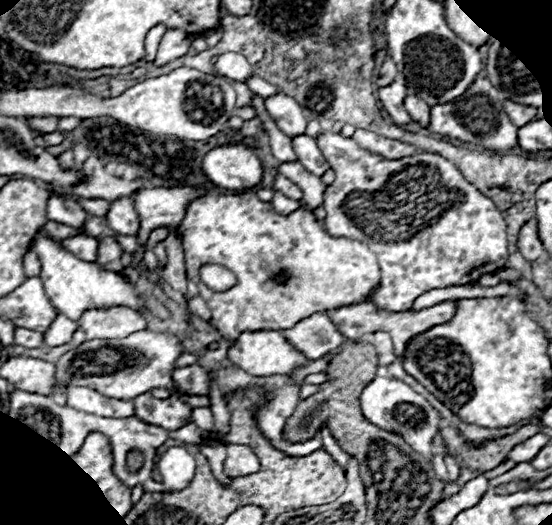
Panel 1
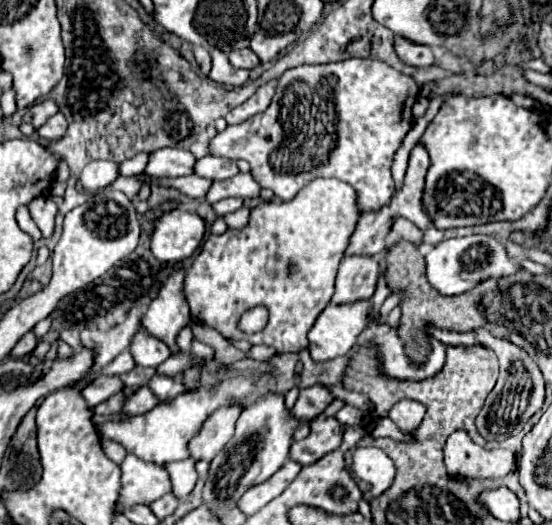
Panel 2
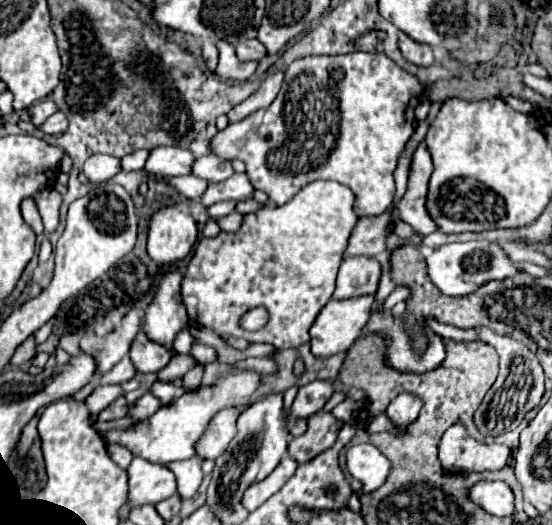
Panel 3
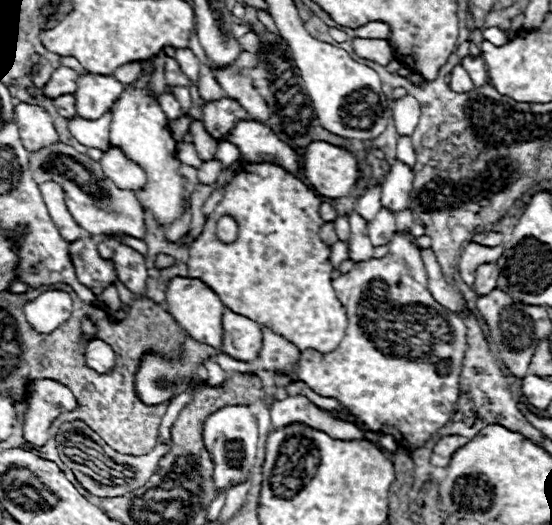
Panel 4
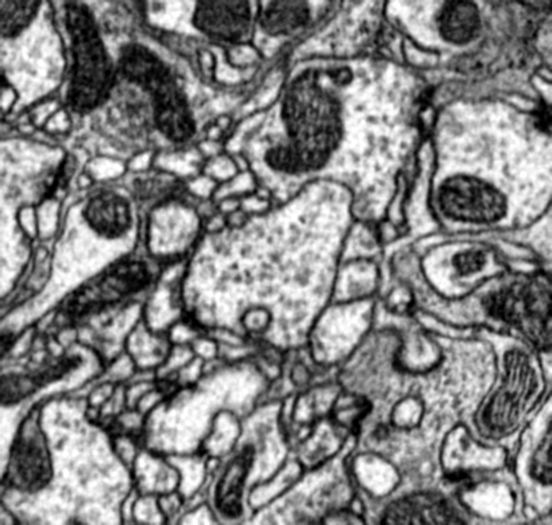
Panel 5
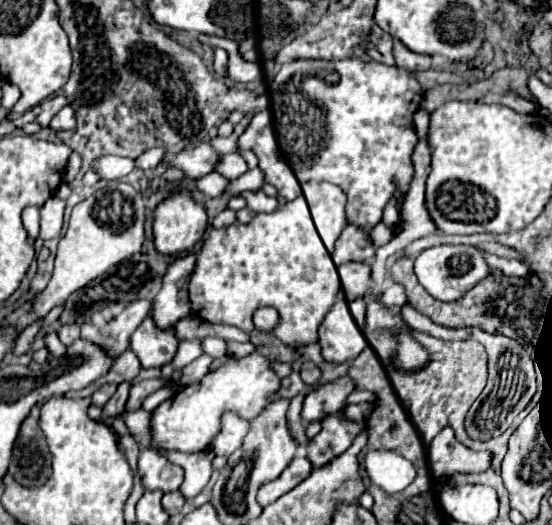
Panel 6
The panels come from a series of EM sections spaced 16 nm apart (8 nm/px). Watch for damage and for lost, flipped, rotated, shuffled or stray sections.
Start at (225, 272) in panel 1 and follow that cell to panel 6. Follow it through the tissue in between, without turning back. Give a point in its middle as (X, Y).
(185, 422)

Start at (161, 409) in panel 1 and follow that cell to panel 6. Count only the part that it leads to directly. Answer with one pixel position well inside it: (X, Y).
(338, 435)

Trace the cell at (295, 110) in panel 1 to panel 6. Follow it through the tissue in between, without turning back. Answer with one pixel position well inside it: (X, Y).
(195, 162)

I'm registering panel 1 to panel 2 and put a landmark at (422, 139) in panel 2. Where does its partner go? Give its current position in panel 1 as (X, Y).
(464, 301)

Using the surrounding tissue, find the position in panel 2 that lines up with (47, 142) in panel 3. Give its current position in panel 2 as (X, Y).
(46, 149)

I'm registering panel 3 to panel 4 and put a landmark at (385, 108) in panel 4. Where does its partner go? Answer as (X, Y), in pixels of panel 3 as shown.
(101, 189)

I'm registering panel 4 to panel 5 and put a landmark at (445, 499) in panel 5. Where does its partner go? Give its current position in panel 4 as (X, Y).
(8, 374)

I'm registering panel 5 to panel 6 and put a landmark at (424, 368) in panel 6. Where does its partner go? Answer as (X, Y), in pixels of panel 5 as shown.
(434, 365)

